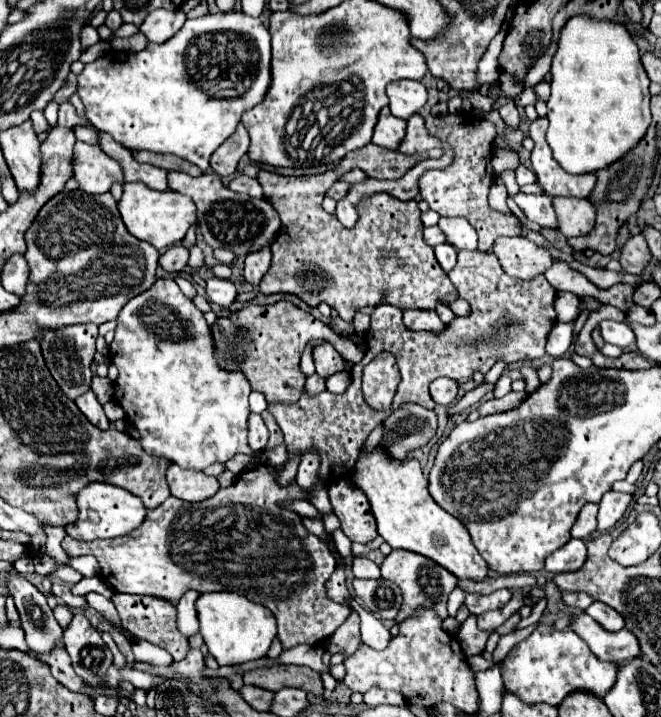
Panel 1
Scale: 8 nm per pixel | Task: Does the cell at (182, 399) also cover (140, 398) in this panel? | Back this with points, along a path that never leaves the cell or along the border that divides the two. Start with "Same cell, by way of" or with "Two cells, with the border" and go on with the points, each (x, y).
Same cell, by way of (144, 391)

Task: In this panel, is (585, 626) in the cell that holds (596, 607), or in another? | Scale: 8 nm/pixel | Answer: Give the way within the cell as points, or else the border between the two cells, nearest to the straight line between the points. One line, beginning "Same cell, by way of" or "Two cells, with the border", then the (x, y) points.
Two cells, with the border (585, 612), (590, 617), (592, 617), (592, 619), (594, 619), (596, 623), (599, 623), (606, 631), (620, 631), (620, 629), (623, 629), (625, 626)

